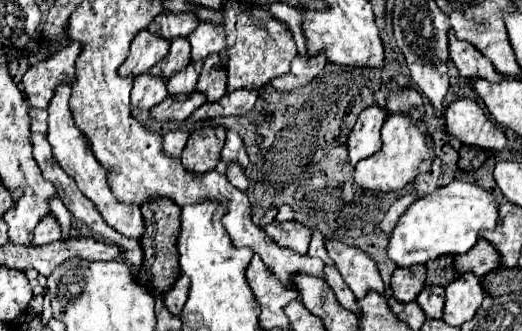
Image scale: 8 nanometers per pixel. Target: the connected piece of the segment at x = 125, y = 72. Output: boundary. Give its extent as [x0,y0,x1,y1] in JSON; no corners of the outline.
[118,30,170,76]

